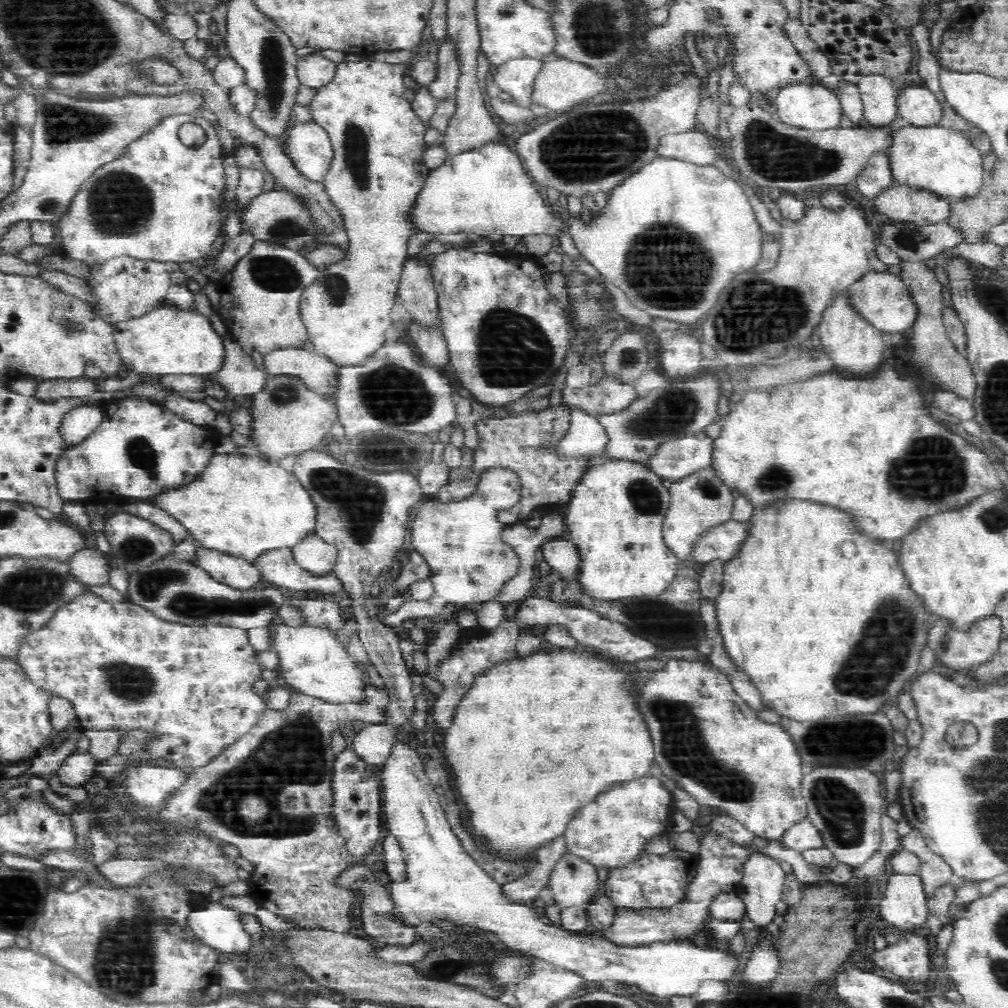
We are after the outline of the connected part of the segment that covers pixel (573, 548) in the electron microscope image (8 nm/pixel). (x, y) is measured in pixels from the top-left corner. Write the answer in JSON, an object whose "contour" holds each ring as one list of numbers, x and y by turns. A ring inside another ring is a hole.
{"contour":[[552,540,541,546,544,559,552,570,556,570,556,578,578,578,582,568,582,555,579,548,568,540]]}

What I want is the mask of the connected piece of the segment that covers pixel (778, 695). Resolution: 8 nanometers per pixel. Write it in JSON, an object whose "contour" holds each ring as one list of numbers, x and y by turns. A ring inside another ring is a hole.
{"contour":[[780,498,764,504,756,504,751,518,746,521,746,536,740,550,723,565,723,589,715,602,719,625,727,653,740,670,751,676,760,689,765,704,775,708,783,717,799,721,817,721,842,715,863,715,878,712,884,704,896,698,916,680,920,672,921,656,928,649,928,624,936,616,926,608,924,598,920,598,901,567,901,555,888,548,886,540,870,536,859,526,852,512,836,508,830,504,816,504,812,500]]}

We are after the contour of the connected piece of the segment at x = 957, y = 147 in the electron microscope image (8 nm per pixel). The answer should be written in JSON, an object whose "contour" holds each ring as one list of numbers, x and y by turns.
{"contour":[[912,124,891,132,890,164,896,181,908,186,918,186,924,190,947,196,956,201,960,198,976,196,982,188,984,180,983,154,975,147,966,132,958,128,946,128,940,124,924,125]]}

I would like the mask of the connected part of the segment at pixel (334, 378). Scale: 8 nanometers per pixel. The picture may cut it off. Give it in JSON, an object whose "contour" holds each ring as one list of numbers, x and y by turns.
{"contour":[[301,348,279,350,264,357,265,371,270,376,290,376,320,399,336,407,335,396,340,386,340,366,316,351]]}

